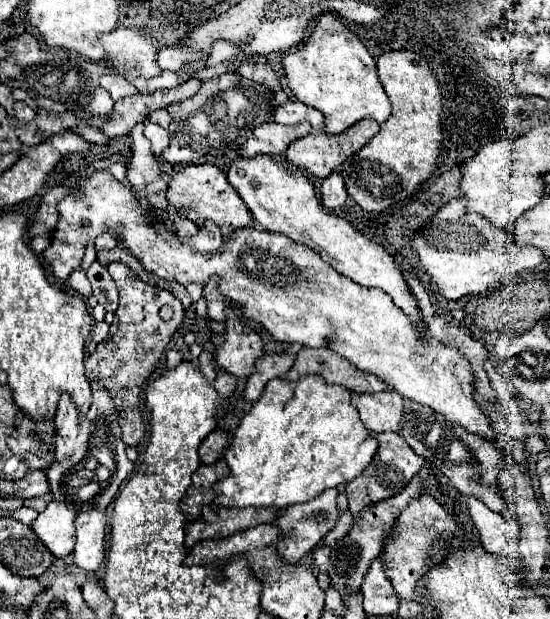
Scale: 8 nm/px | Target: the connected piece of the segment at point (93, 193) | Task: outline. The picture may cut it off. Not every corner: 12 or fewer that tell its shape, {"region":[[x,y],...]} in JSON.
{"region":[[96,172],[44,258],[68,280],[112,228],[142,266],[220,292],[486,440],[468,358],[312,248],[210,222],[182,244]]}

